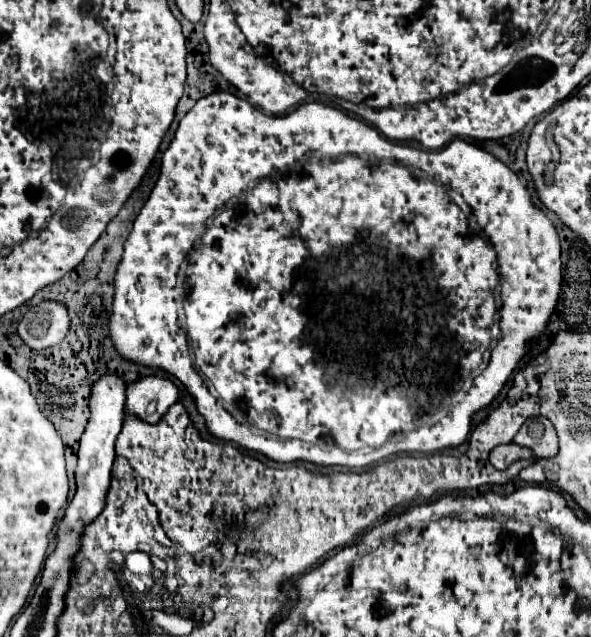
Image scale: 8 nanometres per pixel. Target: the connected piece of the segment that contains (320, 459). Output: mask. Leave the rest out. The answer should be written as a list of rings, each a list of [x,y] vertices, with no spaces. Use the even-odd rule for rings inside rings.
[[[219,91],[219,93],[211,93],[211,95],[207,95],[207,97],[201,97],[201,99],[193,105],[193,109],[181,119],[181,123],[179,123],[179,127],[177,127],[177,131],[175,131],[175,139],[173,139],[171,145],[167,147],[167,151],[163,153],[159,179],[157,179],[155,187],[151,189],[151,195],[149,195],[147,203],[143,205],[141,213],[137,215],[137,219],[135,219],[135,223],[133,223],[133,229],[131,229],[131,233],[129,233],[127,239],[125,239],[123,249],[125,249],[125,253],[123,253],[123,259],[121,259],[121,263],[119,263],[119,267],[117,267],[117,273],[115,273],[115,295],[113,295],[111,315],[109,315],[109,337],[111,337],[111,341],[113,341],[115,351],[117,351],[125,361],[129,361],[129,363],[143,365],[143,367],[151,367],[151,369],[159,369],[159,371],[163,371],[163,373],[167,373],[167,375],[179,379],[179,381],[183,383],[183,387],[187,389],[187,393],[195,399],[197,411],[201,411],[201,415],[205,417],[207,429],[209,429],[209,433],[211,433],[213,437],[223,439],[223,441],[233,441],[233,443],[237,443],[241,449],[261,453],[261,455],[269,457],[269,459],[275,461],[275,463],[307,461],[307,463],[313,463],[313,465],[319,465],[319,467],[339,465],[339,467],[347,467],[347,469],[361,469],[361,467],[373,465],[373,463],[377,463],[377,461],[381,461],[381,459],[387,459],[387,457],[391,457],[391,455],[397,455],[397,453],[409,453],[409,455],[411,455],[411,453],[425,453],[425,455],[429,455],[429,453],[437,453],[437,451],[441,451],[441,449],[459,447],[461,443],[465,443],[465,439],[467,439],[467,435],[469,435],[471,417],[473,417],[479,409],[485,409],[485,407],[499,395],[499,391],[505,387],[509,375],[513,373],[515,365],[527,355],[529,345],[531,345],[531,343],[537,343],[537,341],[545,335],[545,329],[547,329],[547,325],[549,325],[549,319],[551,319],[551,315],[553,315],[555,309],[557,309],[559,291],[561,291],[561,247],[559,247],[559,235],[557,235],[557,231],[555,231],[551,219],[549,219],[541,209],[537,209],[537,207],[531,203],[529,191],[527,191],[525,185],[519,181],[519,177],[515,175],[515,172],[499,161],[497,157],[493,157],[491,153],[487,153],[487,151],[480,146],[474,143],[467,143],[465,139],[457,139],[457,137],[455,137],[455,139],[449,141],[449,145],[445,145],[445,147],[441,147],[441,149],[437,149],[437,151],[413,149],[413,147],[409,147],[409,145],[401,145],[401,143],[393,143],[393,141],[385,139],[375,127],[365,125],[365,123],[359,121],[359,119],[347,117],[345,113],[337,111],[335,107],[329,107],[329,105],[323,105],[323,103],[301,103],[295,111],[291,111],[291,113],[287,113],[287,115],[265,115],[263,111],[259,111],[257,107],[253,107],[251,103],[247,103],[245,99],[239,99],[239,97],[235,97],[235,95],[231,95],[231,93],[225,93],[225,91]],[[303,157],[315,157],[315,159],[301,161]],[[185,255],[187,255],[187,265],[189,265],[189,269],[187,269],[187,283],[186,281],[180,282],[178,279],[181,259],[185,259]],[[497,261],[499,261],[499,269],[501,269],[501,301],[503,301],[503,305],[501,305],[501,321],[499,321],[499,327],[501,327],[499,345],[491,351],[487,369],[485,369],[481,375],[477,375],[477,377],[473,379],[473,387],[471,387],[471,391],[467,393],[467,397],[465,397],[463,401],[459,401],[456,405],[451,405],[449,399],[449,395],[451,395],[451,379],[453,379],[455,375],[459,375],[459,377],[471,377],[471,373],[473,373],[475,369],[481,367],[483,353],[485,353],[485,349],[489,347],[489,341],[491,341],[493,315],[495,315],[495,311],[497,311],[495,297],[493,297],[493,291],[495,291],[495,287],[497,287],[497,283],[499,283]],[[176,288],[185,289],[181,292],[185,293],[185,295],[183,295],[183,313],[185,313],[185,321],[187,321],[185,331],[187,331],[187,337],[189,337],[189,341],[191,341],[191,355],[193,355],[195,367],[199,369],[199,373],[203,375],[203,379],[205,379],[207,383],[211,383],[211,387],[217,391],[221,403],[217,403],[217,399],[211,395],[209,387],[205,387],[205,383],[201,383],[201,375],[197,375],[197,371],[193,371],[193,363],[189,363],[191,357],[189,357],[189,345],[185,343],[185,333],[183,333],[183,331],[179,329],[179,325],[175,323]],[[329,327],[333,327],[333,329],[337,329],[337,331],[335,331],[335,333],[333,333],[333,331],[329,333],[329,331],[327,331]],[[237,421],[249,425],[251,429],[259,429],[259,431],[263,431],[263,433],[269,435],[269,437],[277,437],[277,439],[265,439],[265,435],[255,435],[255,431],[249,431],[249,427],[237,427]]]

